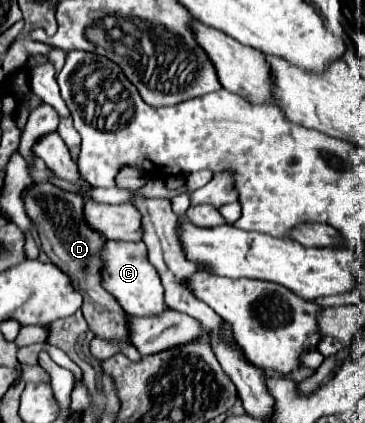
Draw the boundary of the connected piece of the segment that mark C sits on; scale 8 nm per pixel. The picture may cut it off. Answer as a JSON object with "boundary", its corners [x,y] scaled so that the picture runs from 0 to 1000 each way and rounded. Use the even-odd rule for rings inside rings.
{"boundary":[[[301,567],[290,577],[290,591],[279,591],[279,610],[290,619],[290,648],[279,648],[290,686],[323,704],[329,723],[356,747],[384,752],[422,752],[460,733],[449,709],[449,676],[422,638],[422,629],[405,619],[400,582],[389,572],[334,572],[334,567]]]}

